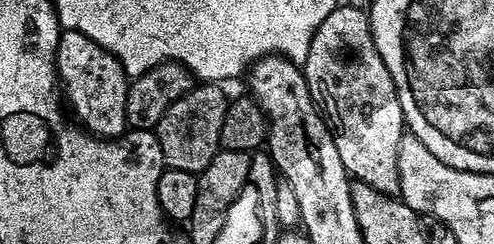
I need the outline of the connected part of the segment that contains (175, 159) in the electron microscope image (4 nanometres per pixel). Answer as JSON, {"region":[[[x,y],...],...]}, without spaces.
{"region":[[[202,82],[179,96],[166,109],[155,128],[166,167],[183,169],[198,176],[203,169],[207,169],[207,165],[216,157],[218,151],[222,150],[223,117],[227,117],[231,102],[230,96],[225,96],[225,89],[215,83]]]}

